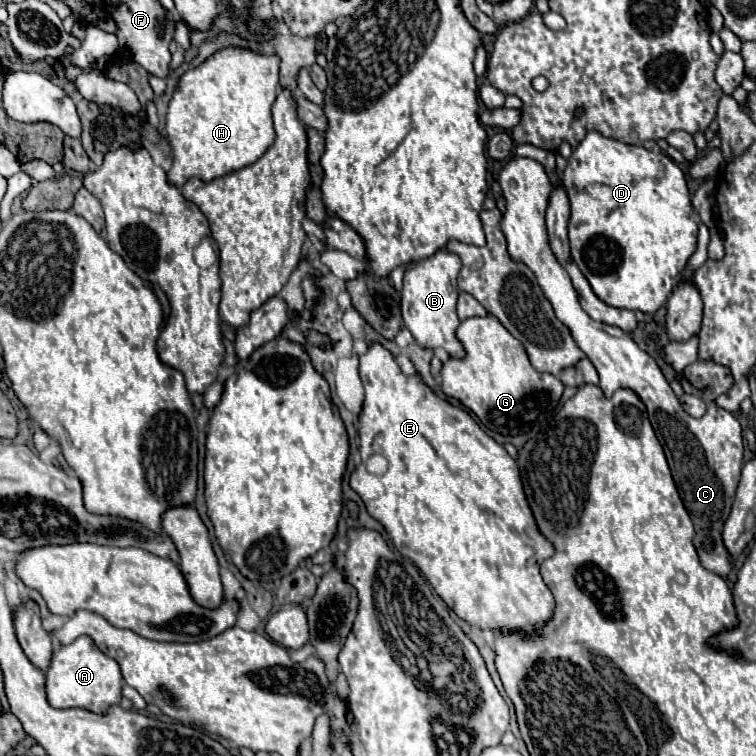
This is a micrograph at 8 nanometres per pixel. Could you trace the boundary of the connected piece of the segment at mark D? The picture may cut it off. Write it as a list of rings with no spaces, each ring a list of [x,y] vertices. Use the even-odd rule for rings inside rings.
[[[588,132],[588,136],[576,146],[572,156],[568,158],[568,166],[562,174],[562,184],[570,200],[570,222],[568,222],[568,238],[570,238],[570,252],[574,264],[580,268],[580,272],[586,276],[590,282],[594,294],[606,302],[608,306],[614,308],[624,308],[624,310],[640,310],[640,312],[656,312],[662,308],[662,304],[668,300],[672,288],[678,284],[678,276],[684,270],[688,258],[696,250],[696,236],[698,236],[698,222],[696,222],[696,210],[690,202],[690,192],[686,186],[684,172],[670,160],[666,154],[656,154],[652,150],[646,150],[644,146],[630,146],[624,142],[618,142],[614,138],[600,136],[600,132]]]

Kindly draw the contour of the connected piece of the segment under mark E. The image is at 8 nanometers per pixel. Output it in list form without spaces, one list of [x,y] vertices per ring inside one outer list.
[[[372,342],[358,360],[364,384],[364,402],[358,414],[362,462],[352,472],[350,486],[360,494],[368,514],[386,528],[396,550],[420,568],[438,596],[462,620],[492,632],[532,632],[544,626],[552,616],[554,596],[540,576],[540,564],[554,554],[554,548],[534,524],[516,460],[466,410],[436,396],[420,374],[404,374],[382,344]]]

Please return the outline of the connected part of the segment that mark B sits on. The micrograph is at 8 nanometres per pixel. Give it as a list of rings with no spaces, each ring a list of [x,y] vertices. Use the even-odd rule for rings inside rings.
[[[446,248],[438,250],[430,258],[414,260],[406,266],[402,288],[402,318],[404,326],[412,332],[412,336],[422,348],[442,346],[450,356],[464,356],[464,350],[456,340],[456,328],[460,324],[456,316],[456,300],[458,300],[456,276],[460,268],[462,260],[454,252],[448,252]]]

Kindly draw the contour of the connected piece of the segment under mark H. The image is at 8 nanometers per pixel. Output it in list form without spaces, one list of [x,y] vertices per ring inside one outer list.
[[[222,48],[206,58],[198,68],[186,70],[172,94],[170,108],[166,114],[166,136],[172,146],[174,164],[168,172],[168,180],[174,186],[182,186],[188,178],[212,180],[224,176],[232,170],[248,166],[256,162],[266,148],[274,142],[274,128],[272,128],[272,102],[278,92],[278,68],[280,56],[260,54],[250,48]]]

